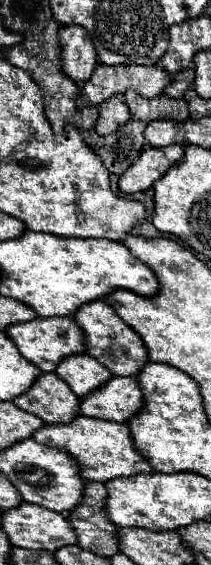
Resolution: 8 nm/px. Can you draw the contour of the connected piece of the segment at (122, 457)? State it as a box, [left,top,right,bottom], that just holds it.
[33,416,151,482]

